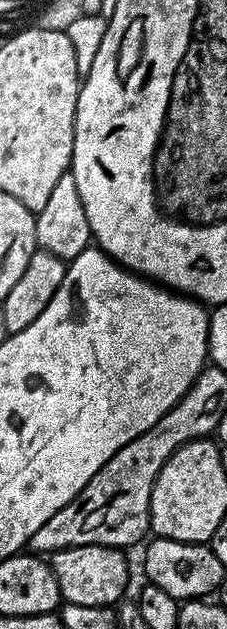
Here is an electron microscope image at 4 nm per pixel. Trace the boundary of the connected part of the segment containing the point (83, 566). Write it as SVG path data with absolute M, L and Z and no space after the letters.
M86 545L85 547L62 549L50 554L49 564L57 579L60 598L66 604L81 603L85 607L101 607L102 605L111 607L122 602L123 592L127 589L127 557L123 553L126 552L122 548L113 545Z

